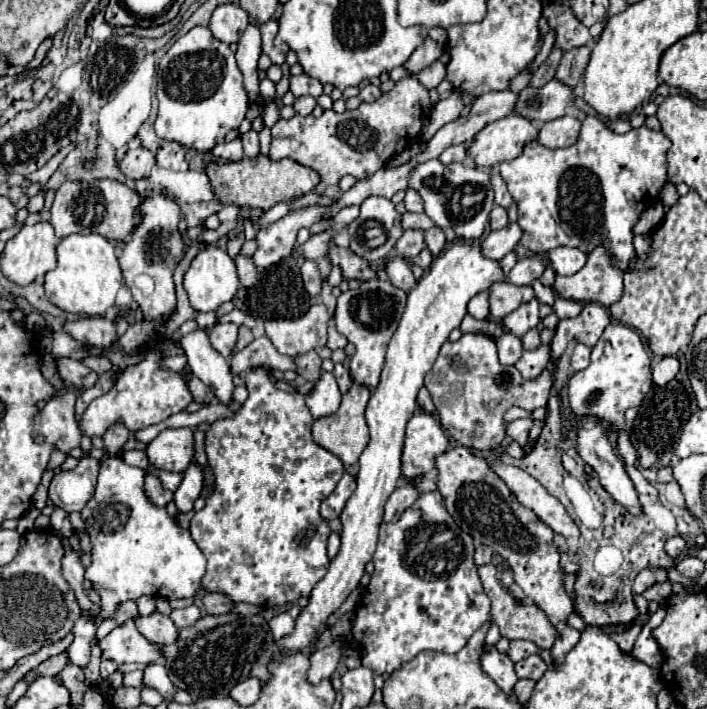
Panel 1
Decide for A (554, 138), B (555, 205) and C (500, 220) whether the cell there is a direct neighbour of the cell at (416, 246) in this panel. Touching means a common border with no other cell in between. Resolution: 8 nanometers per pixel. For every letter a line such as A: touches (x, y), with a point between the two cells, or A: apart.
A: apart
B: apart
C: apart

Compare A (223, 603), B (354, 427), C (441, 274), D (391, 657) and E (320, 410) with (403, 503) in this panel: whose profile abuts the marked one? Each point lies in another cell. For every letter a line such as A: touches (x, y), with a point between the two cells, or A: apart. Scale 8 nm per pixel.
A: apart
B: apart
C: touches (388, 498)
D: touches (404, 511)
E: apart

